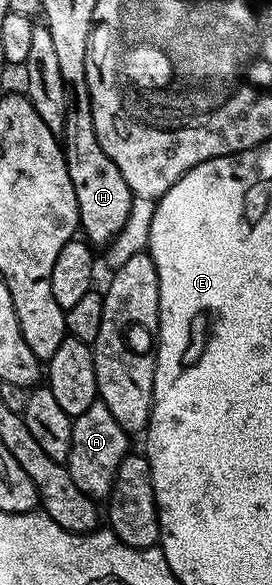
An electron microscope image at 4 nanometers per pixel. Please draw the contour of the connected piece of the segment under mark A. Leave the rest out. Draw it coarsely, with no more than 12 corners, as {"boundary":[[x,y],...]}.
{"boundary":[[104,404],[72,421],[74,486],[107,498],[129,433]]}

